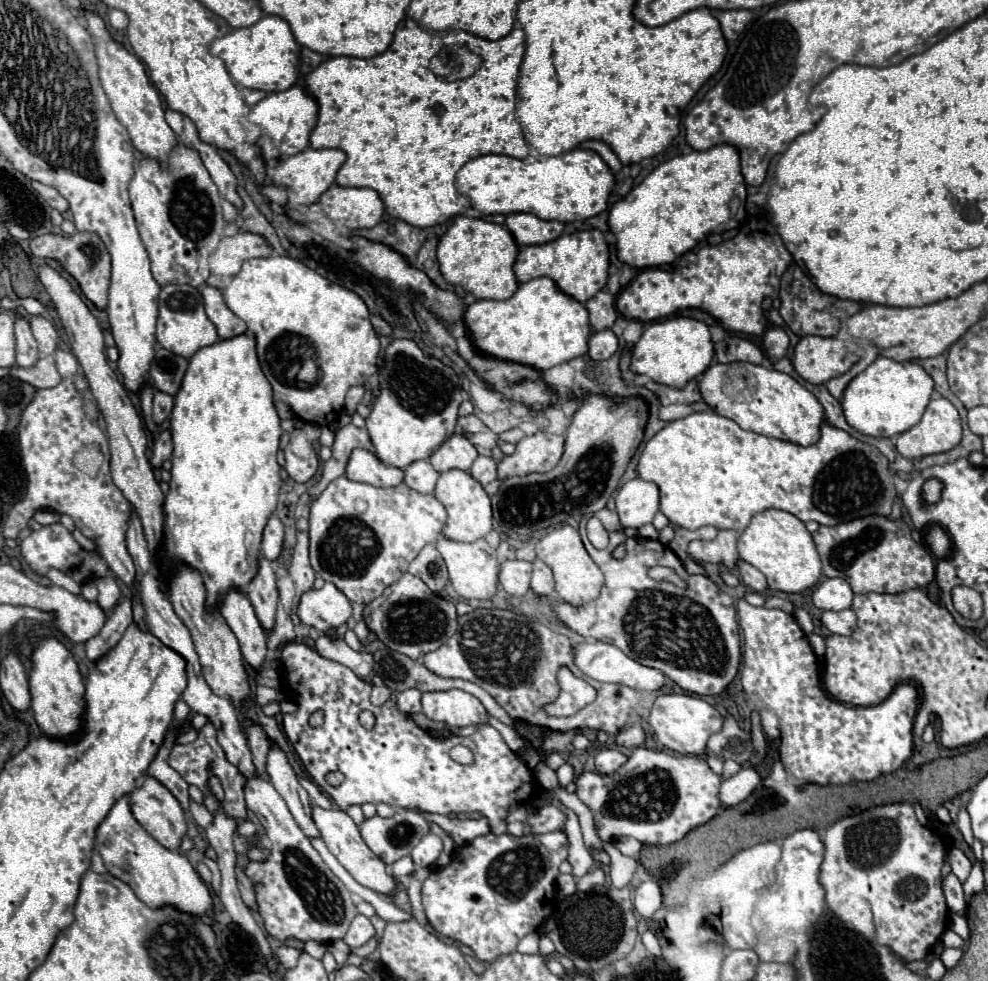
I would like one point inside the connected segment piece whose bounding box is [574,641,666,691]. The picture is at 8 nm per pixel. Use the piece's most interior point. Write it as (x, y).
(601, 661)

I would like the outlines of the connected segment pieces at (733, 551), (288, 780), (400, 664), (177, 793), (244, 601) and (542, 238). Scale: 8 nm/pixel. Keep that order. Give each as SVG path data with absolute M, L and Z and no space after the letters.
M720 531L712 541L692 541L688 545L688 555L696 557L702 563L724 565L734 569L738 563L738 549L736 549L738 531Z
M272 741L268 759L266 759L266 773L274 785L274 789L280 793L280 797L286 801L292 817L300 825L306 837L318 837L318 829L310 817L310 797L300 785L292 765L288 763L286 753L278 747L276 741Z
M382 649L382 651L376 651L374 653L374 661L376 661L376 665L374 665L374 673L384 681L384 685L390 689L390 691L394 691L394 693L398 693L398 691L406 691L406 689L418 689L418 691L448 691L448 689L462 689L462 691L466 691L466 693L472 693L474 697L478 697L480 701L482 701L482 705L486 707L486 711L492 715L492 717L496 717L496 719L500 719L502 723L506 723L506 725L510 725L510 727L514 727L514 719L482 689L482 687L478 687L476 683L470 683L470 681L464 681L464 679L444 679L444 677L438 677L438 675L434 675L432 671L428 671L420 661L414 661L414 659L410 659L410 657L406 657L406 655L402 655L402 653L394 653L394 651L390 651L390 649Z
M172 725L170 729L168 729L168 733L166 733L166 737L164 737L164 743L162 743L162 747L160 747L160 751L158 751L158 755L156 755L156 759L150 763L150 767L148 767L148 775L150 777L154 777L154 779L158 779L178 801L180 801L180 805L184 807L184 809L188 809L188 803L190 803L190 797L188 797L188 783L168 765L168 753L170 753L170 749L172 749L172 745L174 745L174 737L178 735L180 731L178 731L178 727L176 725Z
M232 589L226 595L226 601L220 605L220 613L226 619L228 627L240 641L242 655L246 663L254 669L260 671L266 663L266 633L260 627L260 621L254 615L254 609L248 601L248 597L236 589Z
M512 213L506 217L506 227L518 245L550 243L562 235L560 221L542 221L532 213Z

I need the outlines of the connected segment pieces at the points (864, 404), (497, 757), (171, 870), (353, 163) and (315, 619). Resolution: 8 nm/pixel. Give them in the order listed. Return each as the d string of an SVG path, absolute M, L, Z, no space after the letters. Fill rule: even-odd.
M878 357L872 365L868 365L866 371L848 383L842 395L842 411L848 425L858 433L870 437L892 437L908 431L920 421L930 401L932 389L932 377L918 363L898 363L888 357Z
M288 643L281 650L281 662L284 667L284 677L288 679L288 685L296 697L298 711L284 715L284 731L294 745L296 753L300 755L306 771L312 775L312 779L336 801L340 809L346 809L350 805L364 805L364 803L388 803L392 807L402 807L410 811L420 811L420 813L440 813L440 815L450 815L450 813L480 813L488 819L490 829L494 835L506 833L506 815L516 803L528 801L530 795L530 779L532 773L528 765L510 751L510 747L504 743L502 735L490 727L482 725L476 729L474 735L470 737L446 737L446 739L434 739L426 731L422 731L408 715L400 713L396 709L394 701L386 701L382 707L374 707L370 703L370 689L366 681L358 679L348 667L324 659L318 655L316 649L306 647L304 643ZM322 709L324 711L324 723L318 729L312 729L308 725L308 717ZM372 709L376 717L374 729L364 729L358 721L360 711ZM454 745L466 745L474 753L474 763L472 765L460 765L450 759L450 749ZM326 771L342 771L344 773L344 783L338 787L330 787L324 779Z
M124 795L110 809L106 819L96 829L96 849L100 851L106 869L126 881L138 899L146 901L146 905L178 905L178 909L186 909L186 913L206 913L210 921L212 917L212 897L208 887L202 883L190 861L178 853L162 847L154 837L150 837L142 825L134 819L130 811L130 797Z
M406 17L398 23L394 41L384 53L370 59L330 57L304 77L306 93L310 93L318 103L318 121L310 133L310 147L342 149L346 153L346 163L340 167L336 183L340 187L374 189L390 217L420 228L444 223L472 207L472 203L454 187L456 173L464 163L488 153L506 153L514 159L528 157L528 145L522 137L522 129L518 121L514 121L514 97L522 57L524 33L520 27L514 27L498 41L490 41L466 31L428 33L414 19ZM448 43L460 43L482 57L482 65L472 77L450 83L438 79L428 69L430 59Z
M326 583L322 589L310 589L310 593L302 595L298 615L302 615L302 623L326 633L346 623L352 615L352 607L344 593L338 593L334 585Z

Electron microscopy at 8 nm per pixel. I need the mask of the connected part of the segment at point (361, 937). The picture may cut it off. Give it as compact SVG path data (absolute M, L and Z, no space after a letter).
M356 915L356 917L352 919L352 923L350 923L350 929L348 929L344 941L346 941L352 949L356 949L356 947L364 945L370 937L374 937L374 927L372 927L370 919L364 917L364 915Z

